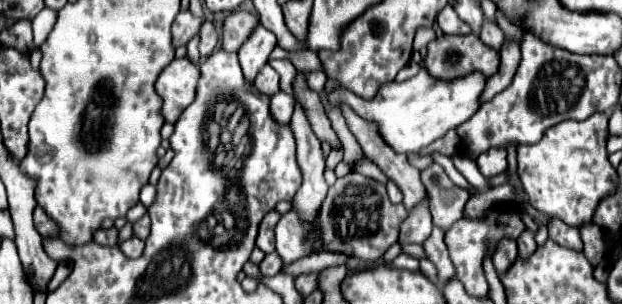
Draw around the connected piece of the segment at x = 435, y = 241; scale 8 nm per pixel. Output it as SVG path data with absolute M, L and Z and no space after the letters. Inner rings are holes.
M433 227L431 237L423 243L429 261L433 261L439 271L439 285L445 285L445 281L449 281L455 275L455 269L453 269L453 263L447 255L447 247L443 243L443 237L445 237L445 231L439 227Z

